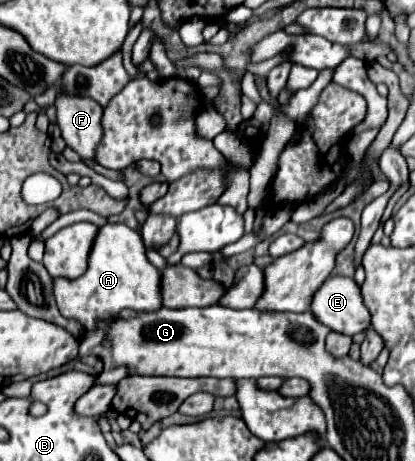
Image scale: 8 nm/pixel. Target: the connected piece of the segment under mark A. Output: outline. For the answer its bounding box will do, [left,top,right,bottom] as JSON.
[52,224,162,332]

